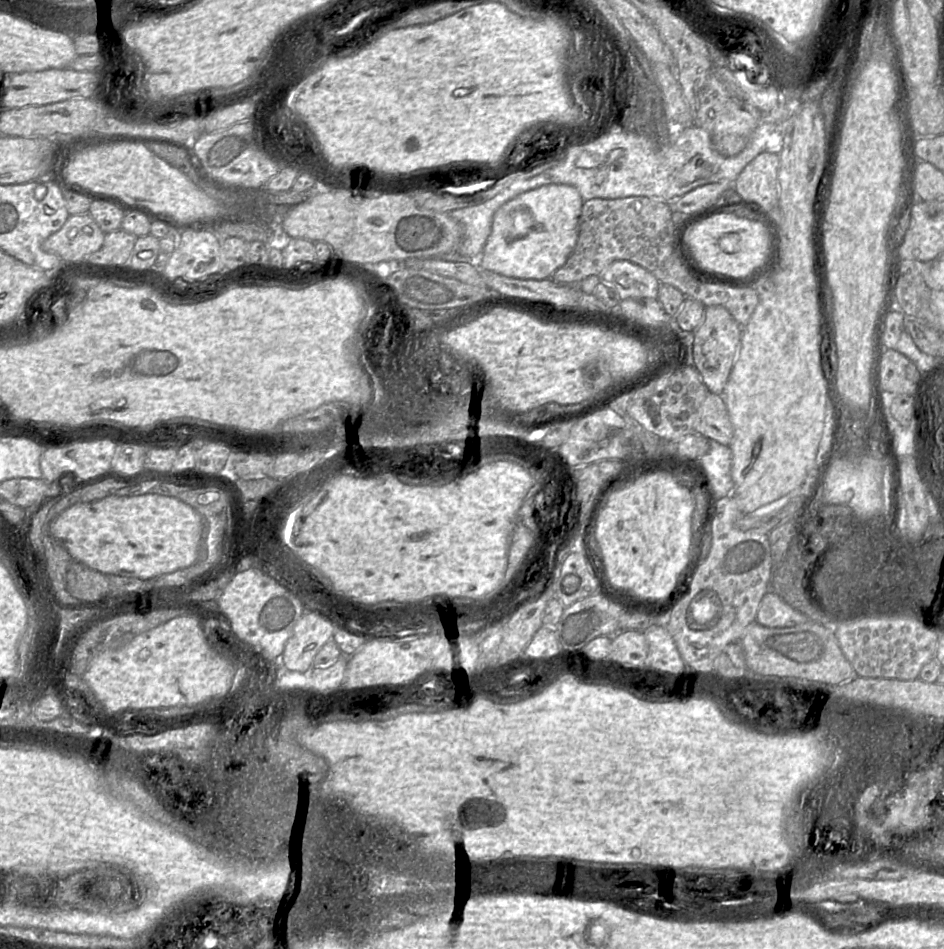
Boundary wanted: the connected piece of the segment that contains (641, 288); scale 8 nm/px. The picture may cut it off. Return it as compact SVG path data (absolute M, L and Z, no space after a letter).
M616 260L598 275L601 283L616 289L620 299L657 299L660 282L645 268L628 260Z

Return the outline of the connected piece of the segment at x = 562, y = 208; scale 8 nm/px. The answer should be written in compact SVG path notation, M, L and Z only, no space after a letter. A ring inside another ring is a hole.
M564 184L543 185L509 200L493 216L491 234L479 257L479 268L519 279L551 278L576 246L583 203L579 191Z

